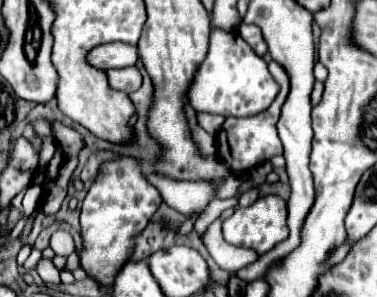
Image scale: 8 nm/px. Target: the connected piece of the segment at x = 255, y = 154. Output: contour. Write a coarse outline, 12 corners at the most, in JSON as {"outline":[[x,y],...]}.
{"outline":[[269,64],[281,90],[273,104],[247,118],[227,118],[221,130],[225,162],[251,170],[283,152],[277,136],[289,94],[287,72]]}

